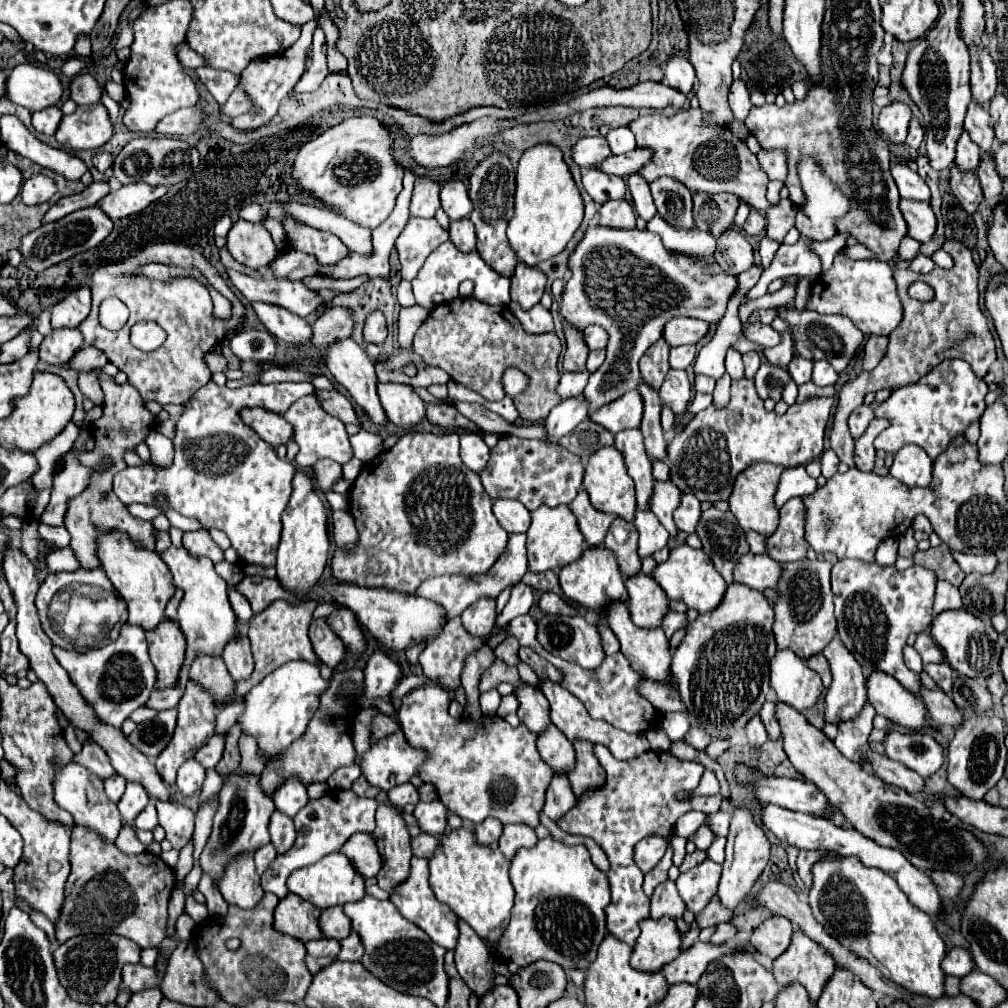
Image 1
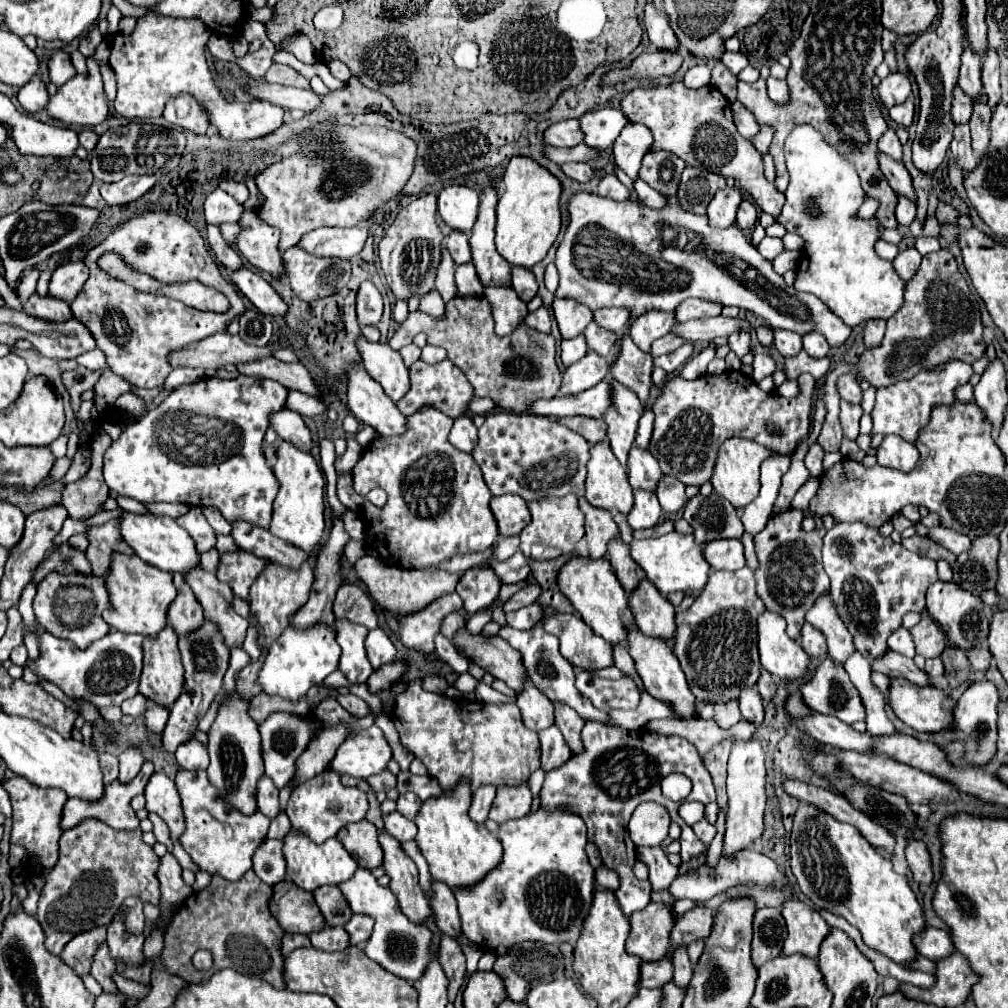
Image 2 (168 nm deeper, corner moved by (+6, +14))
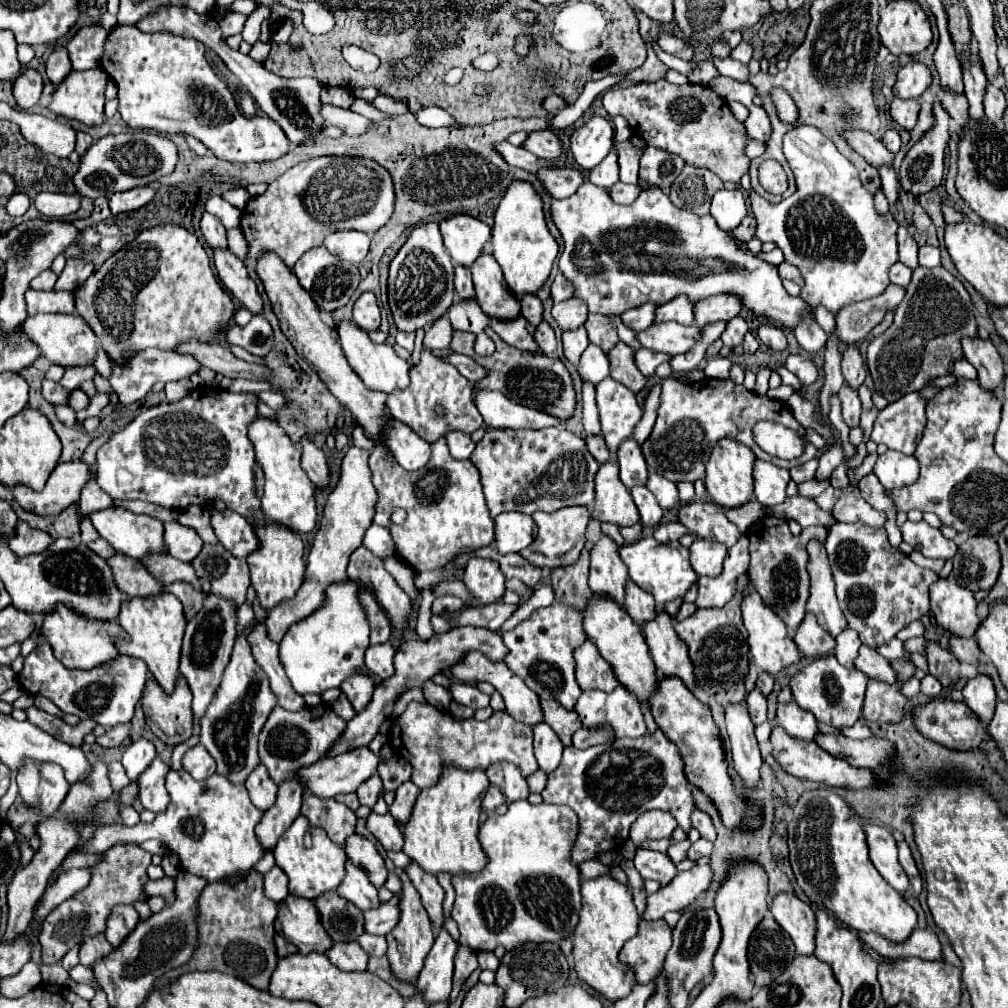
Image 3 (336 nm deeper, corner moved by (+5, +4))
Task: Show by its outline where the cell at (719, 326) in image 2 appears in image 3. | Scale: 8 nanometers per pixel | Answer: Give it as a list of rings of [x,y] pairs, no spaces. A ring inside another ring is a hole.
[[[668,321],[660,325],[650,325],[646,331],[638,333],[636,337],[640,339],[642,347],[652,349],[652,351],[662,351],[670,355],[680,355],[690,351],[698,341],[700,341],[700,327],[684,327],[680,323]],[[662,347],[662,349],[656,349]]]

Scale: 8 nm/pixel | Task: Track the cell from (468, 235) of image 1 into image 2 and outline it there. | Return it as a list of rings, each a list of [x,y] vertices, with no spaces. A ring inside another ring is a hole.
[[[449,231],[449,237],[445,241],[447,251],[451,253],[455,265],[463,265],[471,261],[471,249],[469,249],[469,237],[459,231]]]

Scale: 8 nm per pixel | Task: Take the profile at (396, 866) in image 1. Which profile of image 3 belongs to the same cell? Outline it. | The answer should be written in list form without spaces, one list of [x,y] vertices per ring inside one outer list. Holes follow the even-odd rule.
[[[404,871],[398,875],[402,881],[402,891],[400,891],[400,919],[396,923],[396,927],[386,935],[388,941],[388,961],[392,971],[396,973],[398,979],[402,981],[410,981],[414,983],[414,979],[418,977],[418,971],[424,967],[424,957],[428,955],[432,943],[434,943],[434,929],[432,923],[426,915],[426,909],[420,903],[418,891],[414,889],[414,885],[410,885],[408,875],[404,875]]]

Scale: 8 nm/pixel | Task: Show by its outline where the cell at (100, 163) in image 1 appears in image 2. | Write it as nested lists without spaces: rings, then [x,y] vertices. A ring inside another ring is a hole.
[[[83,129],[83,131],[79,133],[79,145],[83,145],[89,153],[91,153],[93,147],[97,145],[97,139],[99,139],[99,137],[97,137],[91,129]]]

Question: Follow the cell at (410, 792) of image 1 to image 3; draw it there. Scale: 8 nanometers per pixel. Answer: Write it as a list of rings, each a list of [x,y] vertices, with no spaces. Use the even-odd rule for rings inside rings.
[[[372,775],[366,783],[362,783],[362,787],[358,787],[356,793],[358,793],[358,799],[362,805],[374,807],[380,791],[382,791],[382,779],[380,779],[380,775]]]

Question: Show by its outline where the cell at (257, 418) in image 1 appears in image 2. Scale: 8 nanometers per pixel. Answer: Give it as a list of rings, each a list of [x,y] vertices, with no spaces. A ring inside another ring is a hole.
[[[281,409],[279,413],[275,413],[271,417],[271,425],[275,427],[279,439],[285,439],[289,443],[293,443],[295,447],[303,449],[303,451],[311,451],[313,447],[313,439],[311,439],[311,431],[309,427],[303,423],[301,415],[289,409]]]

